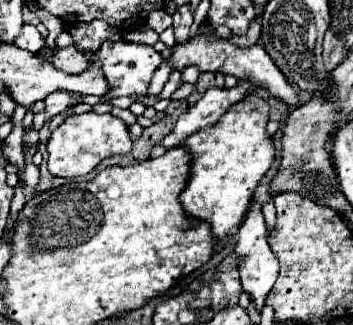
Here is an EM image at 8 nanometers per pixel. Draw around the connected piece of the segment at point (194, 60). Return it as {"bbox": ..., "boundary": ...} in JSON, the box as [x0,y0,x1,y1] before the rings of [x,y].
{"bbox":[149,27,301,107],"boundary":[[[201,27],[191,41],[173,47],[171,59],[169,61],[163,61],[161,67],[157,69],[157,73],[153,75],[153,81],[149,85],[149,95],[159,95],[161,89],[163,89],[163,85],[165,85],[165,81],[169,79],[169,73],[173,69],[183,69],[187,65],[197,65],[199,71],[219,71],[223,75],[233,75],[233,77],[237,77],[241,81],[247,81],[247,83],[251,83],[255,87],[263,87],[265,91],[271,93],[271,97],[283,101],[289,107],[299,107],[301,105],[301,99],[299,99],[297,89],[291,83],[287,83],[285,75],[277,69],[277,65],[267,55],[267,51],[263,49],[263,45],[253,45],[253,47],[247,47],[247,49],[235,47],[229,41],[221,41],[213,33],[213,27]]]}

